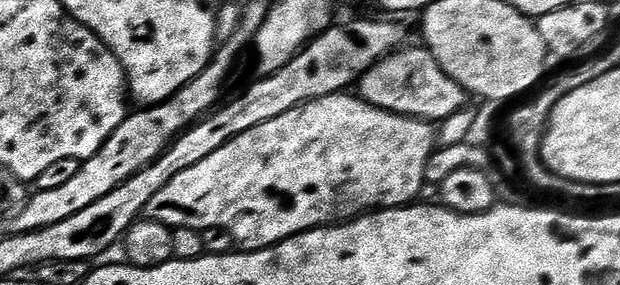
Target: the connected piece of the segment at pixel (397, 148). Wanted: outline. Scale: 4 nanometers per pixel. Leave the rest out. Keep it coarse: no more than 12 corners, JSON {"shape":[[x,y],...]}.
{"shape":[[348,91],[242,131],[147,220],[269,249],[413,204],[433,122]]}

